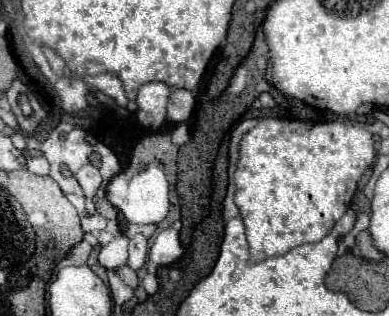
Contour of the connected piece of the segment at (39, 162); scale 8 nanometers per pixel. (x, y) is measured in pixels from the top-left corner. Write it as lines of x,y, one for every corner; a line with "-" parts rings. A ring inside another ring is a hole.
33,157
33,159
27,159
27,167
31,173
37,173
37,175
49,175
49,163
45,157

